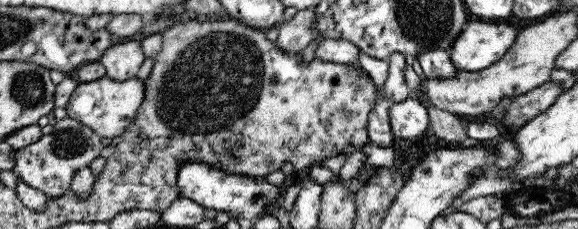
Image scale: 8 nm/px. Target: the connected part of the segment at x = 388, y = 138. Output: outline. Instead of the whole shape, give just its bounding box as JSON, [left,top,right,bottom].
[367,95,396,148]

